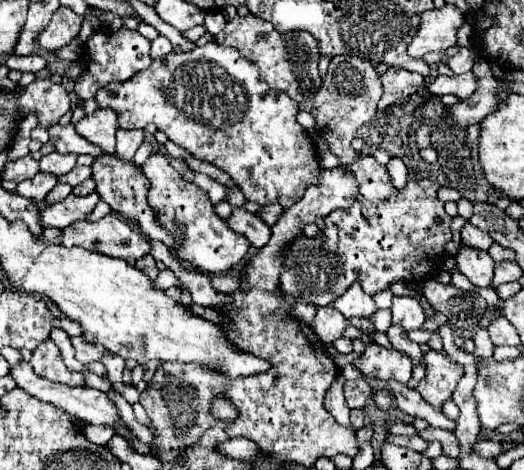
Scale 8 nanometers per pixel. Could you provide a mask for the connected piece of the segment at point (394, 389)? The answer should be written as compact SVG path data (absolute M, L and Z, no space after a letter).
M391 379L387 381L387 389L403 413L411 417L421 417L431 427L437 427L437 429L447 429L447 431L455 429L455 421L449 421L441 411L435 411L429 403L425 403L425 399L421 399L421 395L415 389L409 389L405 383Z

